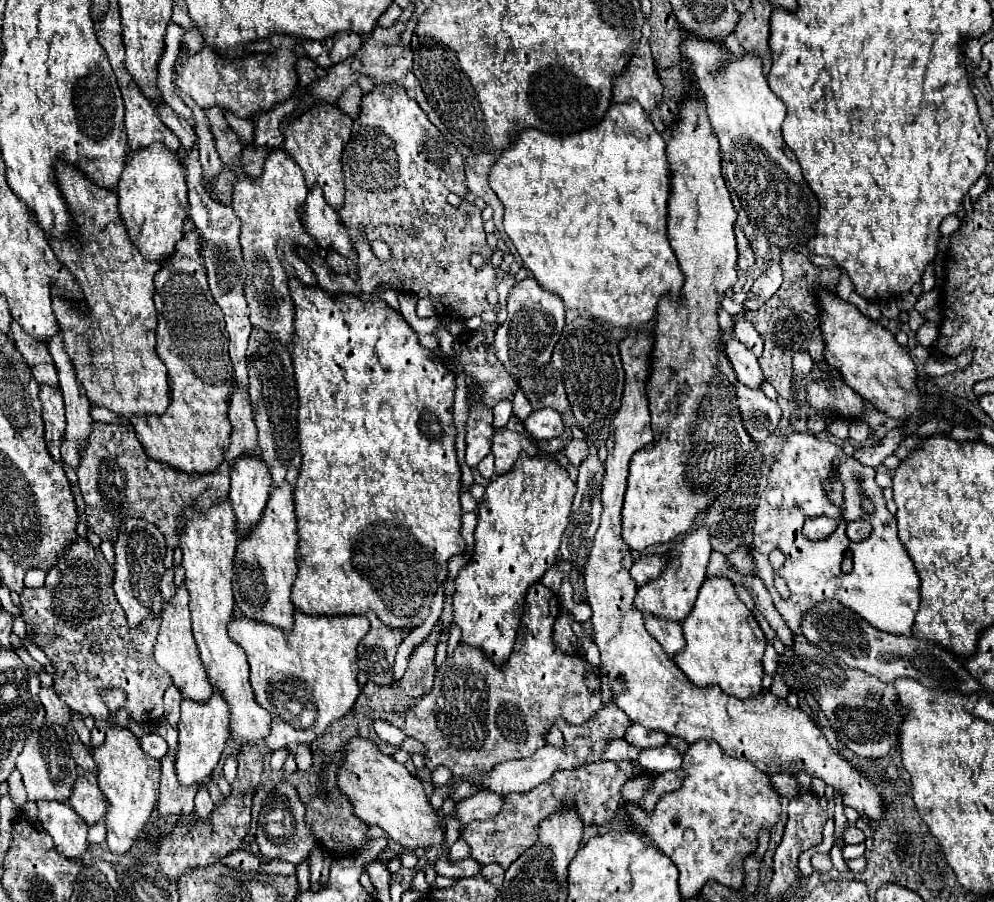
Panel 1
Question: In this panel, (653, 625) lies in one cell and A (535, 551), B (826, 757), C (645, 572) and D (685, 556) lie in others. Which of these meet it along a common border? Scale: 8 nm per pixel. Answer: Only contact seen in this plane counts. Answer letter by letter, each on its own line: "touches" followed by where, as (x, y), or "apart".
A: apart
B: touches (654, 638)
C: apart
D: touches (662, 617)

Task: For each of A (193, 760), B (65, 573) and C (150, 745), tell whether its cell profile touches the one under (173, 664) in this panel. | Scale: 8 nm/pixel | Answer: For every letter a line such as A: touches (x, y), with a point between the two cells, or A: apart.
A: touches (200, 700)
B: touches (152, 653)
C: apart

